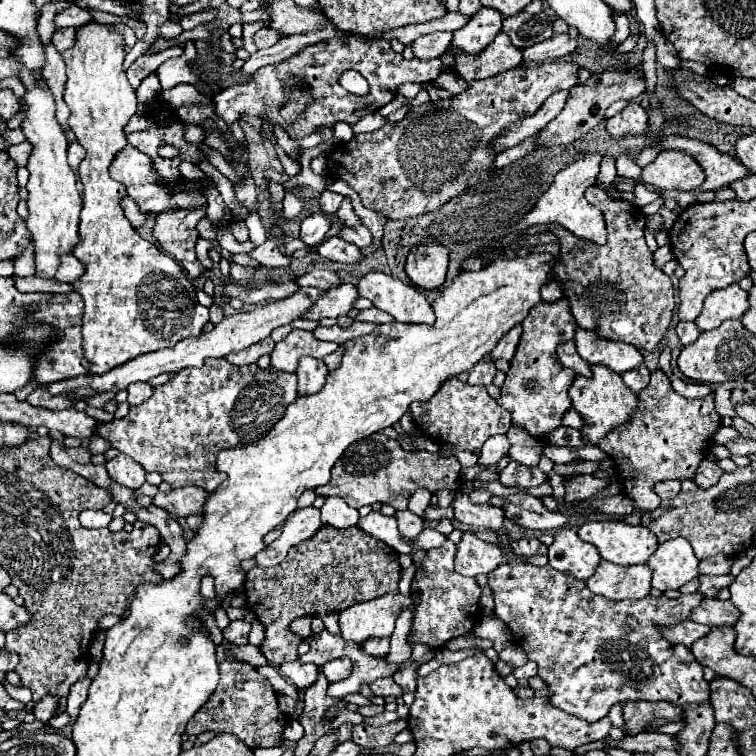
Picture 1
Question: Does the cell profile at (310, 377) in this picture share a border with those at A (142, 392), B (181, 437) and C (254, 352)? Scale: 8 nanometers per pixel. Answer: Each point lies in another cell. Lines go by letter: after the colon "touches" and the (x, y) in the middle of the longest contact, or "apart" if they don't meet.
A: apart
B: touches (296, 384)
C: apart

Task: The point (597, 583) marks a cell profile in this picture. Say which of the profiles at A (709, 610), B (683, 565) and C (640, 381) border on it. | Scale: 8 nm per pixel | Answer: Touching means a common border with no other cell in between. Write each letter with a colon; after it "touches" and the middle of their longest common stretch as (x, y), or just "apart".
A: apart
B: touches (652, 574)
C: apart

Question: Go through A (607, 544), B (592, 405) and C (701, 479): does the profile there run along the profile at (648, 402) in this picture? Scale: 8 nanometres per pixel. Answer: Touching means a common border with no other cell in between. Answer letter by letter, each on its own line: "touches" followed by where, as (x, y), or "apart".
A: touches (625, 522)
B: touches (623, 425)
C: touches (697, 468)

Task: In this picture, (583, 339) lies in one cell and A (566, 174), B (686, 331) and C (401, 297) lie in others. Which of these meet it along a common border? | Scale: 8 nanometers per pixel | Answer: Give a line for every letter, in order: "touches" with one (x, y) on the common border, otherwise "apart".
A: apart
B: apart
C: apart

